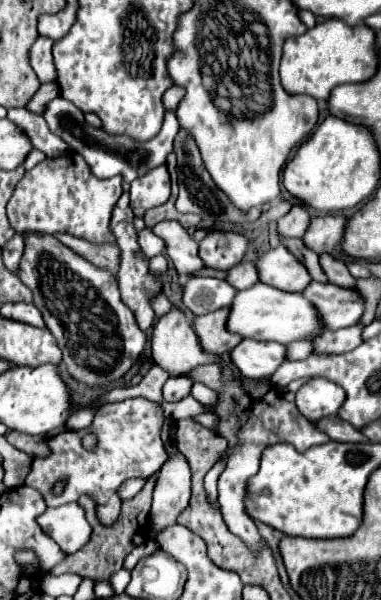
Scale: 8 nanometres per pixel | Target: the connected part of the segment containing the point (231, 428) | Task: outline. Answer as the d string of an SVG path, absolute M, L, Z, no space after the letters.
M217 364L197 366L187 376L193 382L203 382L205 386L219 392L217 408L209 408L209 410L215 410L221 416L221 424L215 432L219 436L225 436L229 440L229 446L235 448L235 452L231 454L223 474L219 476L217 500L219 500L221 514L223 514L227 528L235 536L239 536L247 546L257 548L261 542L261 536L257 532L253 518L245 512L245 492L249 486L249 478L259 472L259 456L261 456L263 448L269 444L277 444L277 442L289 442L297 450L305 452L311 446L329 442L329 436L325 432L321 432L319 428L315 428L309 420L305 420L305 416L301 416L301 412L297 410L297 406L293 402L283 400L281 392L277 388L273 388L273 384L269 380L265 380L263 384L257 384L253 380L241 380L241 384L237 384L237 382L225 384L221 380L221 372L219 372Z

